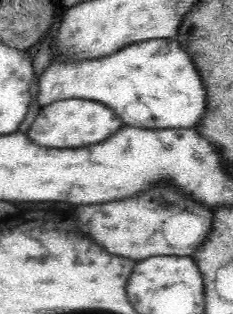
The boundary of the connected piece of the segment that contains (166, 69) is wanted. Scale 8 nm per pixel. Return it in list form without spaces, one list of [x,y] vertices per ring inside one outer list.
[[[176,37],[134,43],[102,59],[52,59],[50,67],[38,79],[36,101],[40,109],[44,109],[50,103],[64,99],[104,103],[124,121],[124,125],[156,131],[196,127],[206,111],[206,91],[200,75]]]

